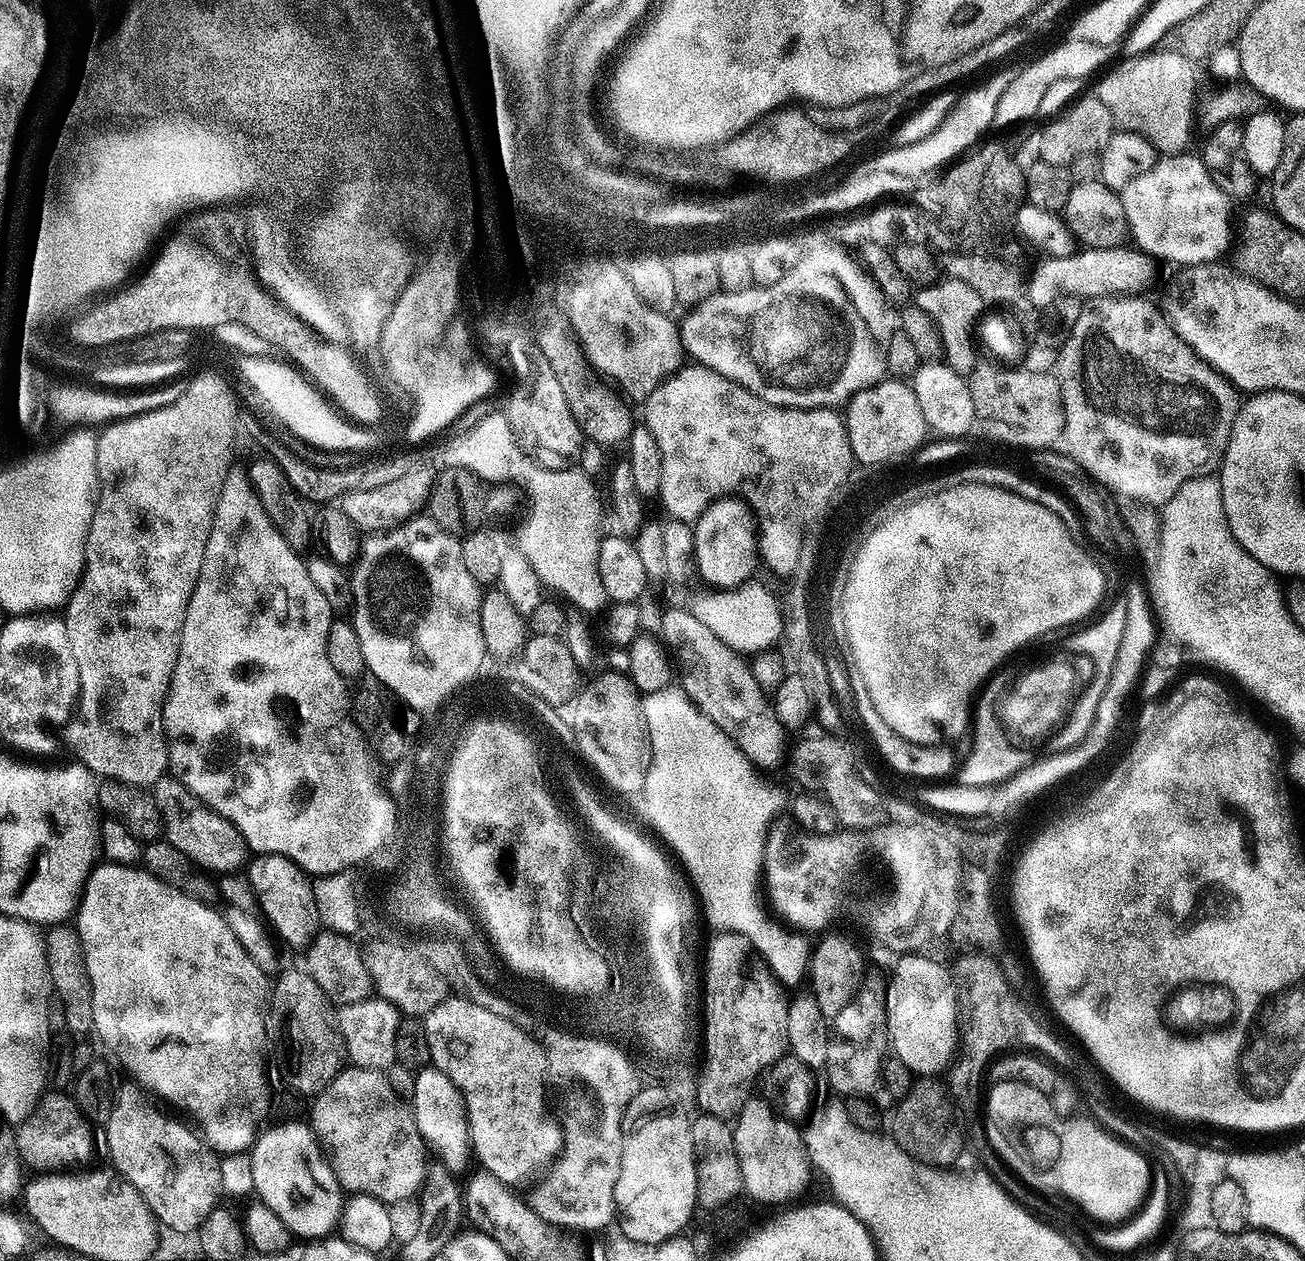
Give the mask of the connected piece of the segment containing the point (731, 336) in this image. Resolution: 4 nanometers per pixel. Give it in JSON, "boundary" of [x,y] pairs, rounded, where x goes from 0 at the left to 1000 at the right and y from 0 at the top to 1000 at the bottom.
{"boundary":[[[640,195],[638,198],[625,198],[624,201],[618,203],[618,205],[616,205],[612,212],[610,212],[610,214],[604,219],[604,221],[600,221],[599,224],[594,224],[593,227],[586,227],[586,232],[567,232],[566,237],[562,237],[560,232],[553,231],[540,234],[539,239],[530,242],[525,247],[527,248],[525,249],[524,255],[523,253],[520,255],[520,261],[523,278],[526,282],[528,279],[530,282],[528,283],[533,288],[538,289],[540,292],[547,293],[550,297],[566,303],[569,308],[575,309],[575,312],[600,324],[640,324],[641,322],[646,321],[654,311],[660,311],[662,308],[666,308],[667,305],[673,305],[678,301],[677,274],[680,273],[681,266],[685,262],[684,258],[680,258],[680,243],[682,243],[681,239],[676,233],[674,228],[668,222],[668,220],[662,216],[655,205],[651,205],[648,207],[645,198],[643,195]]]}

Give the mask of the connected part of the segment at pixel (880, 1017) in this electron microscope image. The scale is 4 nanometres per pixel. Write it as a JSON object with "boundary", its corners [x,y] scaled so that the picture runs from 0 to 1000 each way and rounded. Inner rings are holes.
{"boundary":[[[660,783],[655,791],[639,807],[639,821],[637,822],[630,848],[634,852],[634,860],[644,871],[661,870],[670,873],[676,864],[676,853],[671,850],[671,840],[679,834],[679,800],[675,784]]]}

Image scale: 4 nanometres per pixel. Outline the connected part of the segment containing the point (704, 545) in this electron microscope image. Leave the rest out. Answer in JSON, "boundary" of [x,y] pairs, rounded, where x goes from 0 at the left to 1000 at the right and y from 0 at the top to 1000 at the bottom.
{"boundary":[[[566,395],[549,397],[532,414],[532,450],[546,467],[565,466],[581,450],[581,425],[572,400]]]}

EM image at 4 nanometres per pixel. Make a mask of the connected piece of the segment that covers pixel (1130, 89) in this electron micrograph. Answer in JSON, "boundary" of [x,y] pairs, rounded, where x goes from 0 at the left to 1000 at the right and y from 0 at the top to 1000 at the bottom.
{"boundary":[[[888,40],[880,40],[874,44],[859,47],[859,51],[850,53],[846,61],[841,65],[838,75],[851,87],[852,98],[859,105],[868,105],[880,112],[887,121],[907,121],[913,111],[913,85],[916,82],[916,54],[915,48],[903,43]]]}

